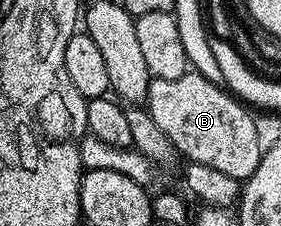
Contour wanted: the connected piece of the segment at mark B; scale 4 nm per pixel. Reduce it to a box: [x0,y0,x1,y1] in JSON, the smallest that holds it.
[147,72,263,180]

